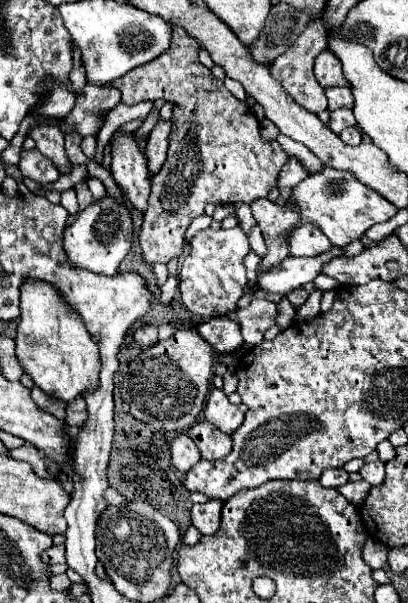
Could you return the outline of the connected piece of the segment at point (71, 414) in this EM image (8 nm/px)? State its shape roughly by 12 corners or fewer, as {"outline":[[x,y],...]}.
{"outline":[[82,396],[66,406],[66,424],[82,426],[88,412]]}

